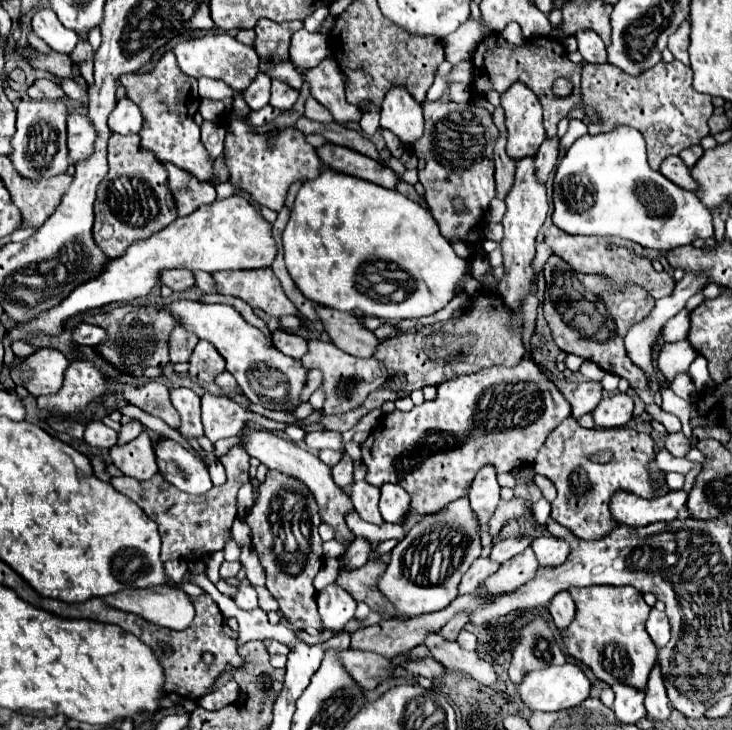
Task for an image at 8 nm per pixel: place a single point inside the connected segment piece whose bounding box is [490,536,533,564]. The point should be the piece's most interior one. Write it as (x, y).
(504, 550)

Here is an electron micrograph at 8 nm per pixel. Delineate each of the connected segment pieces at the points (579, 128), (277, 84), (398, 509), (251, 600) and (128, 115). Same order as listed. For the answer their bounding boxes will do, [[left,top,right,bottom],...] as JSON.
[[560,118,586,152],[270,80,298,110],[380,484,410,524],[234,584,258,610],[108,98,142,134]]

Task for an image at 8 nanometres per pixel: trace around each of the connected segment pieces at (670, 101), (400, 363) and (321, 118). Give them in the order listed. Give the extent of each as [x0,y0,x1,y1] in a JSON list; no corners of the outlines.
[[580,60,714,170],[322,292,526,432],[304,96,332,124]]

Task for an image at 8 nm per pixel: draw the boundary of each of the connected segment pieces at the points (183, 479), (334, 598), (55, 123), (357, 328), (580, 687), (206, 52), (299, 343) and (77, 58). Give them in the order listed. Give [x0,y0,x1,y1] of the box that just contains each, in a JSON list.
[[156,438,212,494],[318,584,356,634],[10,100,70,180],[316,306,378,358],[516,662,590,712],[174,34,260,90],[272,330,308,358],[70,40,94,62]]

